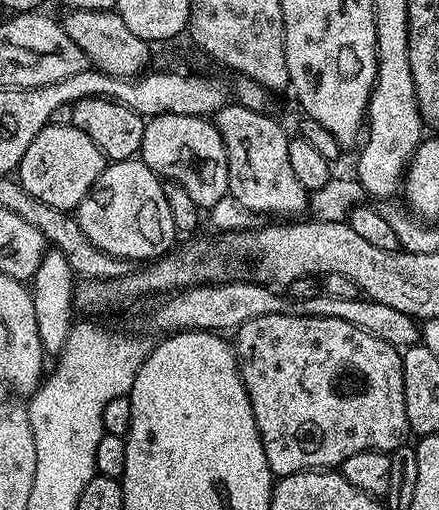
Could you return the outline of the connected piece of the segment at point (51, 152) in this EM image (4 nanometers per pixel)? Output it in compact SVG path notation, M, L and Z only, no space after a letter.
M50 124L33 137L25 157L21 157L17 168L17 181L37 201L53 205L53 209L74 212L79 202L87 196L89 189L99 180L105 166L105 156L81 129L69 124Z

